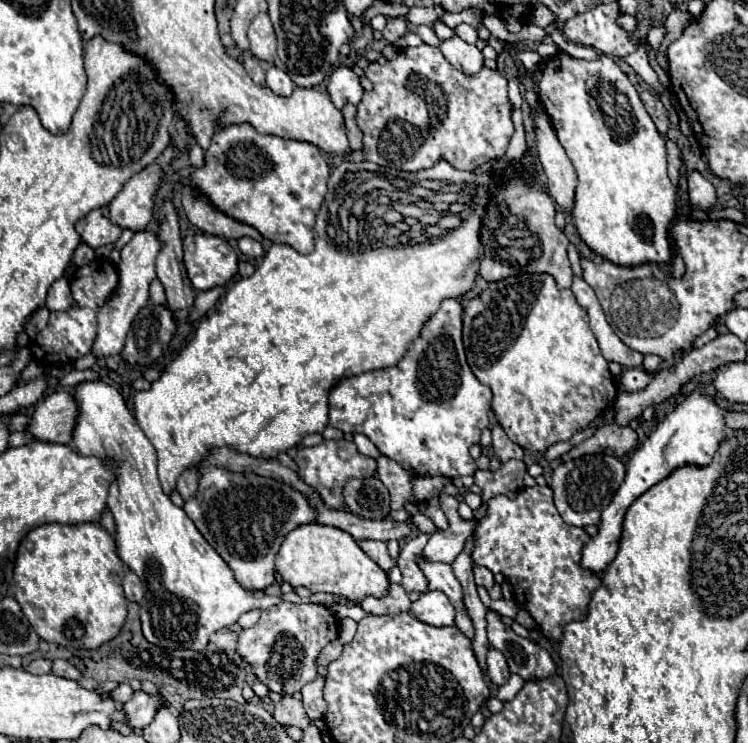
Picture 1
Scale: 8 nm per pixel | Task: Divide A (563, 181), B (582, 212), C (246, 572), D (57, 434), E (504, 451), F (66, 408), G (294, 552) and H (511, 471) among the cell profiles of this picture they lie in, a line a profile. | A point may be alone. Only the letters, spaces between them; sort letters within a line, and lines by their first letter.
A
B
C
D F
E
G
H

